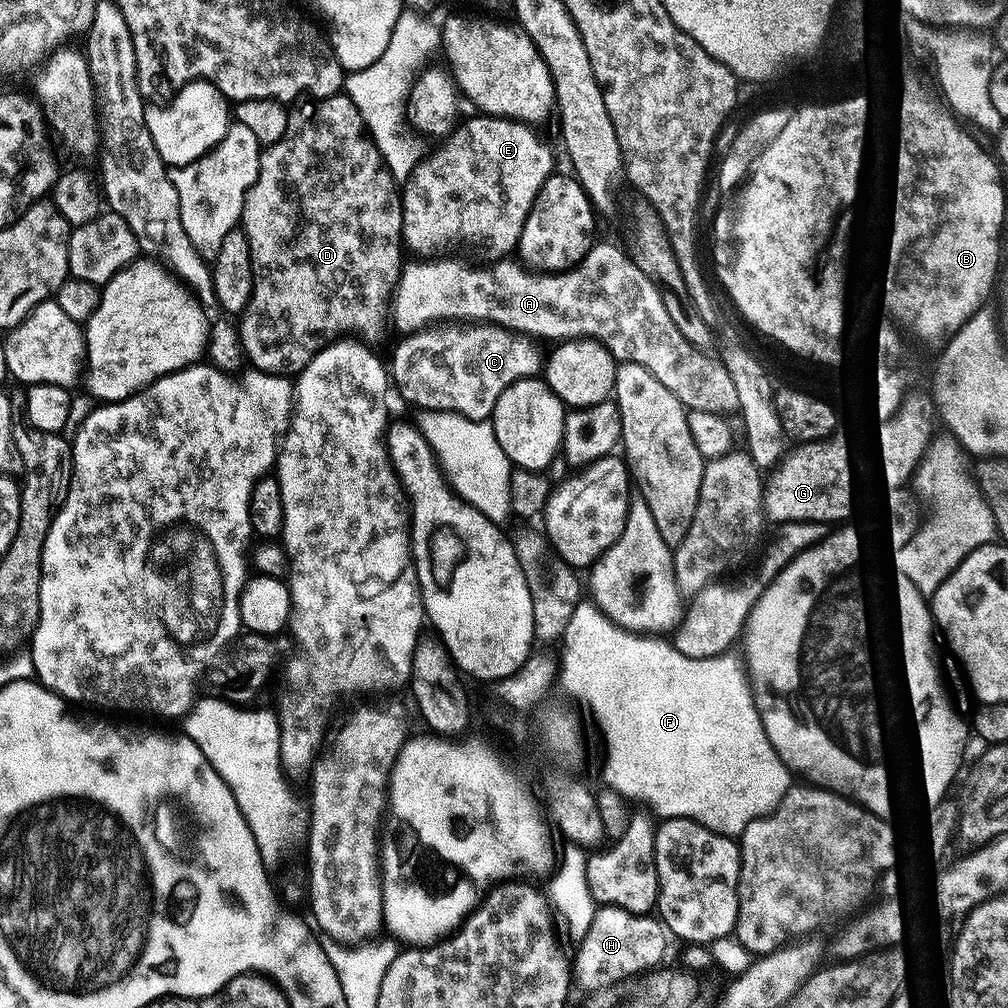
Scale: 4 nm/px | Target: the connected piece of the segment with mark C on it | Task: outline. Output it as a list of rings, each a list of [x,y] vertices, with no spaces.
[[[442,326],[437,330],[425,330],[423,332],[413,332],[405,335],[404,340],[392,352],[392,364],[390,360],[390,380],[400,391],[400,396],[408,404],[417,404],[417,409],[427,410],[430,412],[456,412],[460,416],[465,416],[471,420],[487,421],[491,417],[494,410],[494,402],[502,394],[502,390],[506,390],[515,380],[526,380],[533,377],[542,366],[542,352],[535,348],[537,345],[531,339],[523,338],[518,334],[513,334],[503,328],[495,326]]]

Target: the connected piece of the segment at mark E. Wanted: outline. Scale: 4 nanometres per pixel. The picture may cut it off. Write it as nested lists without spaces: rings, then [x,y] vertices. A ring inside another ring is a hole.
[[[472,114],[468,121],[457,123],[451,133],[443,137],[440,148],[440,158],[436,154],[430,155],[415,165],[412,173],[403,181],[402,195],[400,196],[400,213],[402,214],[402,240],[405,245],[408,244],[413,248],[413,253],[430,254],[434,248],[444,248],[451,240],[456,240],[460,235],[473,236],[476,240],[485,240],[486,243],[492,244],[492,248],[496,254],[504,254],[507,248],[515,249],[520,242],[522,234],[522,226],[526,222],[526,218],[530,214],[530,206],[534,202],[534,198],[538,194],[538,190],[546,182],[548,176],[554,172],[554,152],[551,147],[548,148],[542,141],[536,137],[537,129],[527,124],[521,124],[518,120],[505,120],[503,116],[486,116],[483,114]]]

